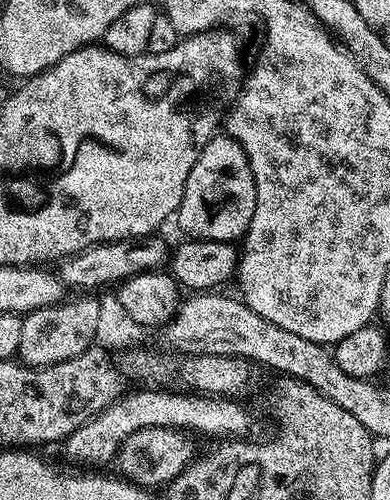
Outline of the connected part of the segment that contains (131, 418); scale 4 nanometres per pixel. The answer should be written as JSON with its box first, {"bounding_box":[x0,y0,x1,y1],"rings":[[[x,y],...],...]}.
{"bounding_box":[63,389,253,469],"rings":[[[180,389],[137,390],[141,391],[122,394],[121,398],[107,405],[107,409],[92,415],[82,427],[63,440],[65,455],[73,462],[70,464],[85,469],[104,468],[101,467],[104,463],[114,462],[122,440],[148,427],[176,427],[186,433],[199,431],[203,435],[221,435],[217,437],[245,437],[253,427],[253,419],[244,402],[235,399],[186,393]]]}

